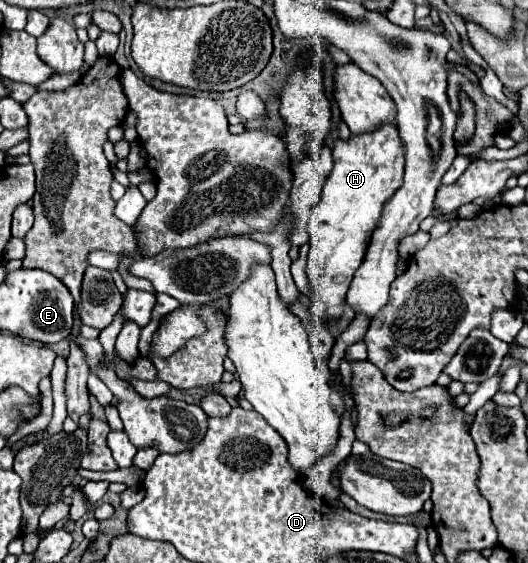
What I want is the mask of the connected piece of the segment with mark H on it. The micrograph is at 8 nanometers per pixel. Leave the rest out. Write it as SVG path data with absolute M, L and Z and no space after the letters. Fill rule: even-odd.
M386 122L384 126L376 128L374 132L368 134L358 134L350 136L348 140L336 138L334 148L332 148L332 158L334 158L334 168L324 180L324 190L318 206L312 208L310 212L310 224L308 224L308 234L310 234L310 254L308 254L308 278L310 286L314 292L312 298L312 314L316 318L316 324L324 324L330 320L338 320L342 316L342 300L346 296L346 290L352 282L354 272L362 264L368 238L378 226L378 218L382 212L382 204L394 194L396 186L402 184L402 174L404 174L404 144L400 138L400 132L396 126Z

